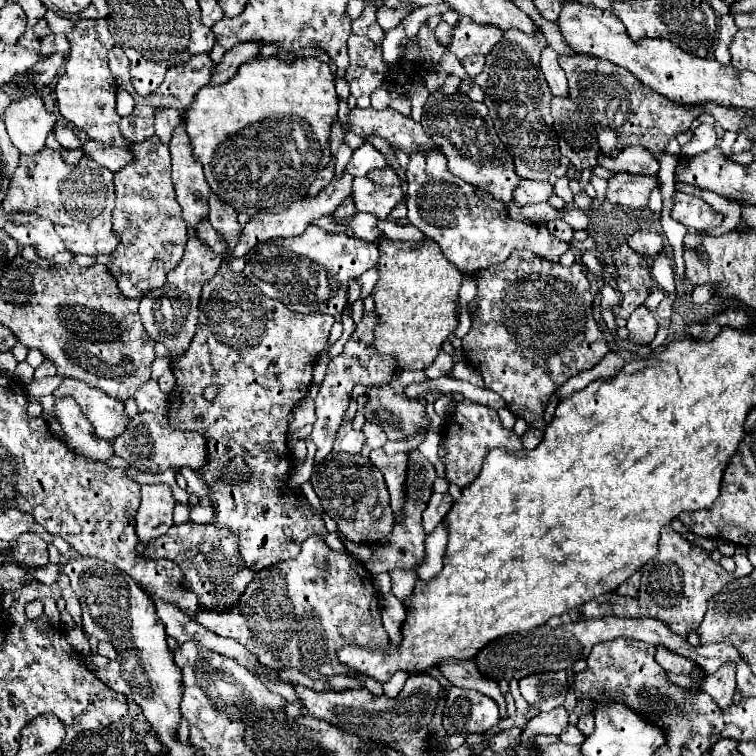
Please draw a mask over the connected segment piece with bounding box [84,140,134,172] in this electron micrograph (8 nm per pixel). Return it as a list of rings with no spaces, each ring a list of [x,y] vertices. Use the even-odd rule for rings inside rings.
[[[94,140],[84,142],[84,152],[86,152],[92,160],[98,160],[98,164],[110,168],[112,172],[122,170],[126,164],[130,164],[130,162],[134,160],[134,154],[132,154],[130,150],[114,148],[114,146],[108,146],[108,144],[98,144],[98,142],[94,142]]]

